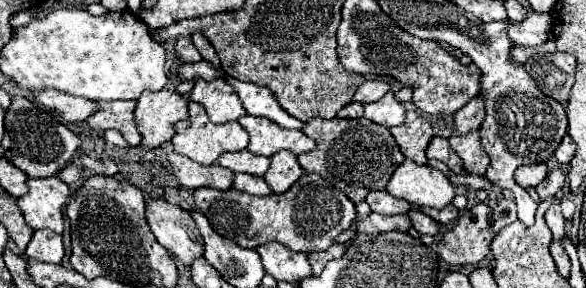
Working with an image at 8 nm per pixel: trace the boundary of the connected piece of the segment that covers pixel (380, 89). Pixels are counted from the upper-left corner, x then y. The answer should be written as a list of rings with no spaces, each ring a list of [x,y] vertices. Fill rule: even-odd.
[[[364,81],[352,101],[358,101],[358,103],[372,103],[372,101],[378,101],[382,95],[386,95],[390,91],[390,85],[386,81]]]

